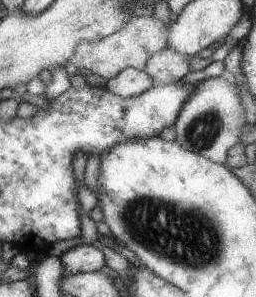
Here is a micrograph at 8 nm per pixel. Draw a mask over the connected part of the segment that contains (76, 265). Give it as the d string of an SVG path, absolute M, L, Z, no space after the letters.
M91 244L79 245L61 255L64 269L72 274L99 272L106 265L105 254Z

